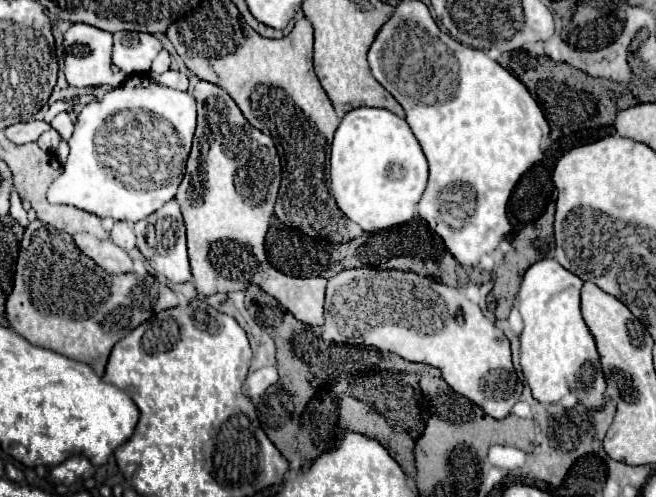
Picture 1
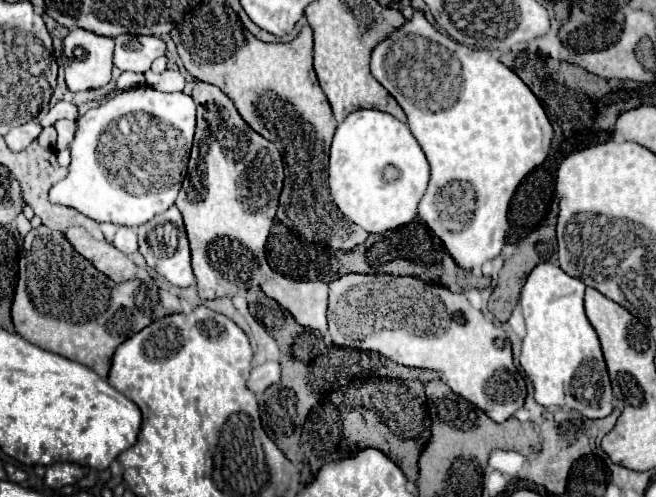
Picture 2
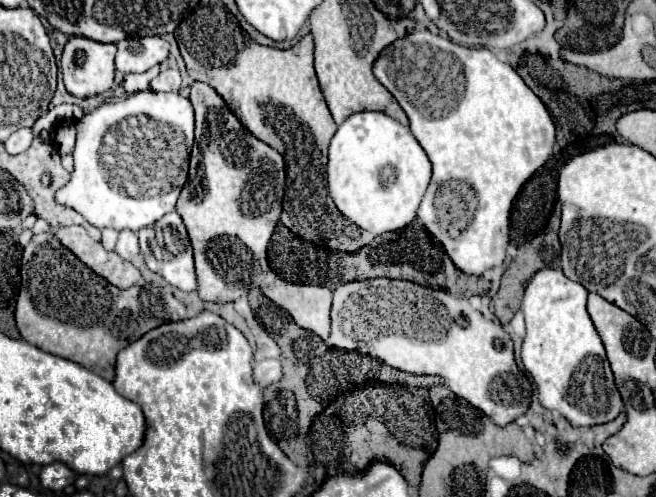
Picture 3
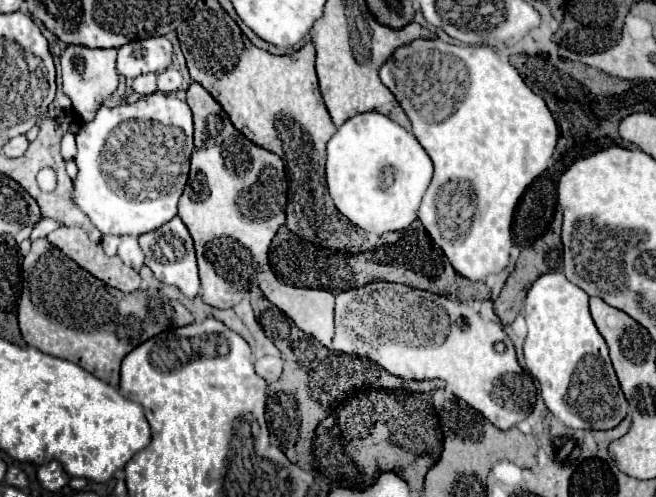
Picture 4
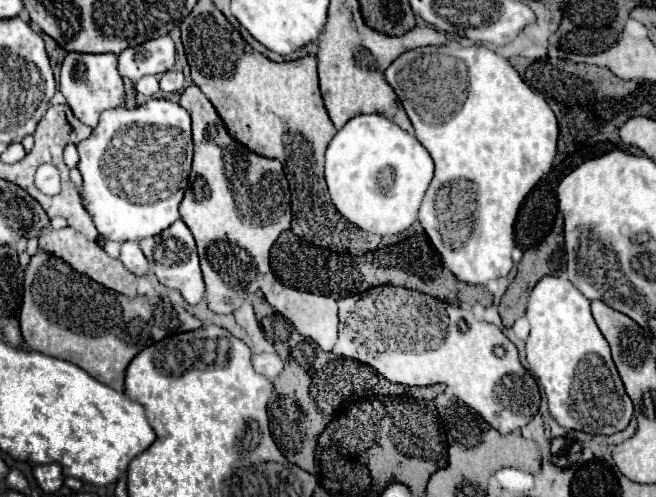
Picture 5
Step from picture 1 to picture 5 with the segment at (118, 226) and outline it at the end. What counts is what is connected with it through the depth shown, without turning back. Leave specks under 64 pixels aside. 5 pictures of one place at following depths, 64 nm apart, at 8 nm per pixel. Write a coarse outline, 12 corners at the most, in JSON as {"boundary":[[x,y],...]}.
{"boundary":[[122,242],[120,260],[136,276],[148,272],[138,242]]}

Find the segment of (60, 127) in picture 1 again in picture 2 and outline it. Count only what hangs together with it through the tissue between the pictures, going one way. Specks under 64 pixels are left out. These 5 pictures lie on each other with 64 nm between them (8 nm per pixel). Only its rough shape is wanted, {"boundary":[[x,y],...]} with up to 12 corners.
{"boundary":[[62,118],[54,124],[58,146],[68,148],[76,122]]}

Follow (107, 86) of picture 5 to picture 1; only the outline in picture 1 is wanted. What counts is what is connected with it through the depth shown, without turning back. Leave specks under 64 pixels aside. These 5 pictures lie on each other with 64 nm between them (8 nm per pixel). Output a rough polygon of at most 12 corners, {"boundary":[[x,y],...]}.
{"boundary":[[74,22],[64,34],[72,86],[120,86],[112,34]]}

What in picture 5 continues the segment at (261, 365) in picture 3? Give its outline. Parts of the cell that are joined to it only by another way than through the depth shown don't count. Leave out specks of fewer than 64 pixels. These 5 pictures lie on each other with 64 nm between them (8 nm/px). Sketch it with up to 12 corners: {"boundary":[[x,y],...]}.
{"boundary":[[258,354],[252,364],[258,374],[274,380],[284,366],[278,354]]}

